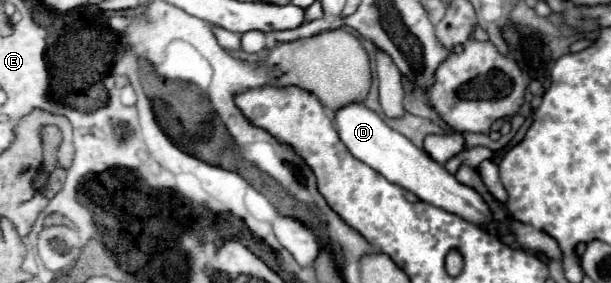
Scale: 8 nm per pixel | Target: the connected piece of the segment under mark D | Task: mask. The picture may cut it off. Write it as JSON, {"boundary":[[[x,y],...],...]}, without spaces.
{"boundary":[[[350,103],[340,107],[334,113],[334,123],[340,141],[348,147],[348,151],[360,159],[362,163],[370,165],[378,173],[382,173],[390,183],[396,183],[408,191],[412,191],[416,197],[420,197],[426,203],[432,203],[440,209],[446,209],[470,223],[486,223],[490,221],[490,209],[484,203],[484,199],[466,185],[460,185],[454,175],[450,175],[440,163],[430,159],[422,149],[418,149],[412,141],[408,141],[404,135],[390,129],[376,111],[366,107],[364,103]]]}

